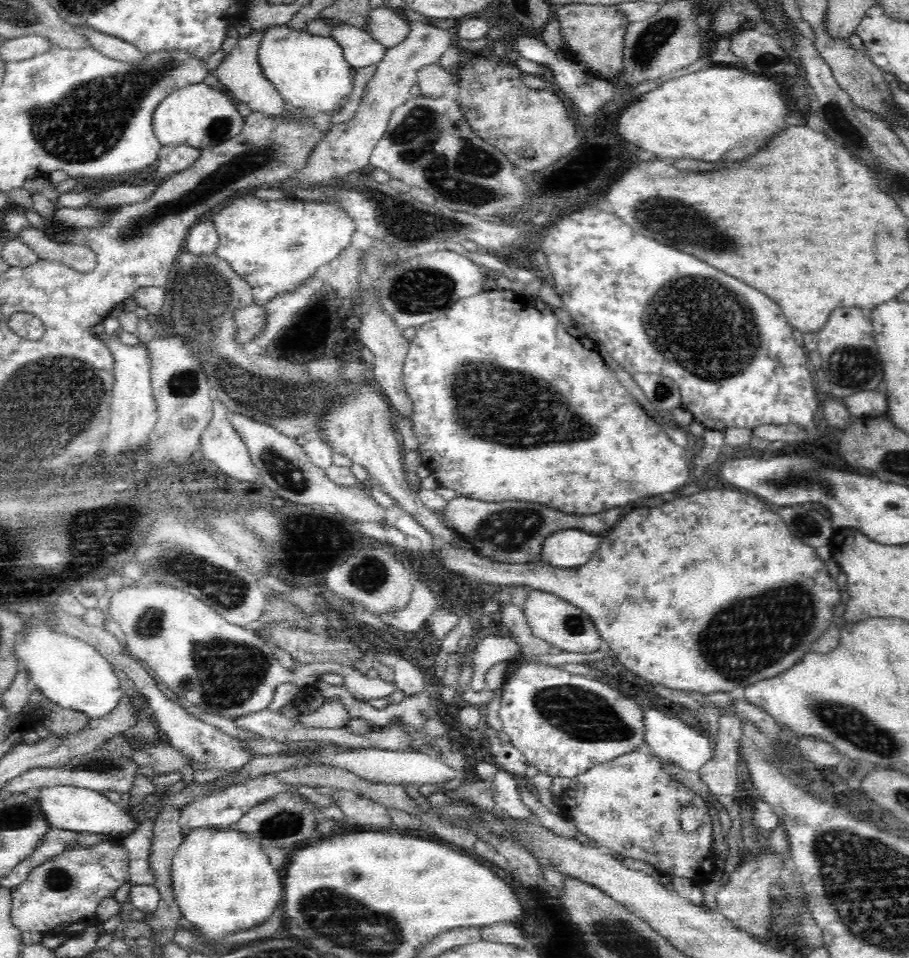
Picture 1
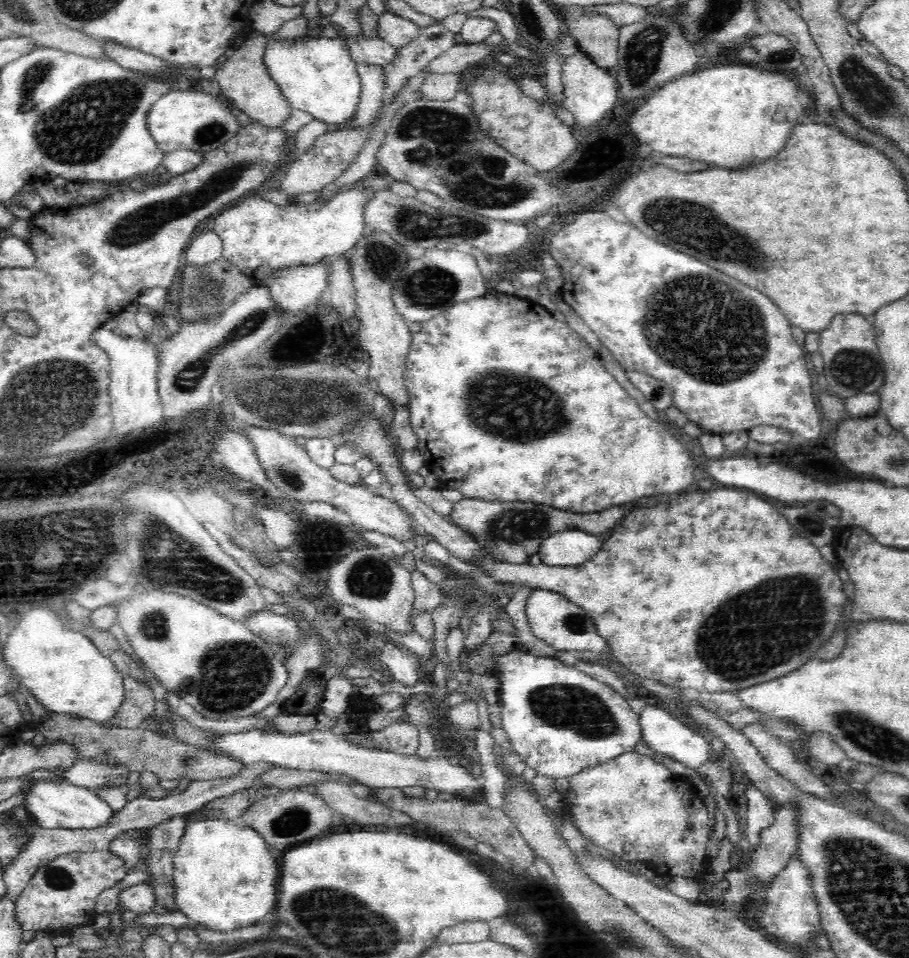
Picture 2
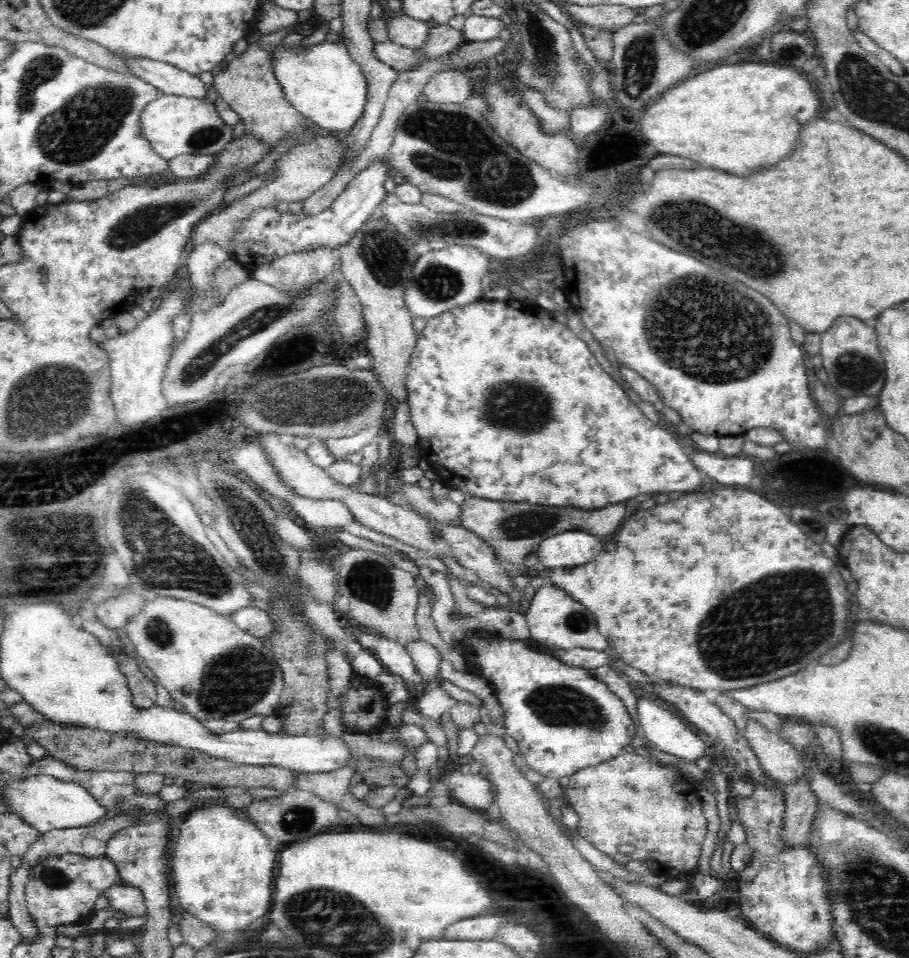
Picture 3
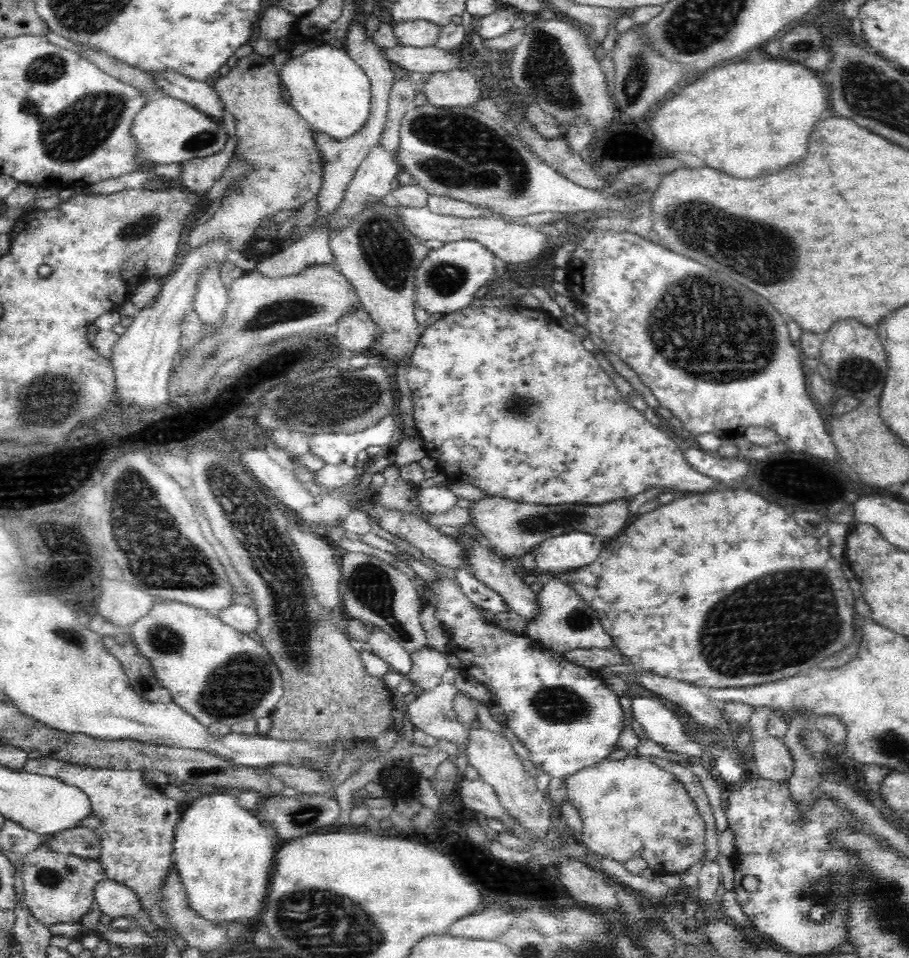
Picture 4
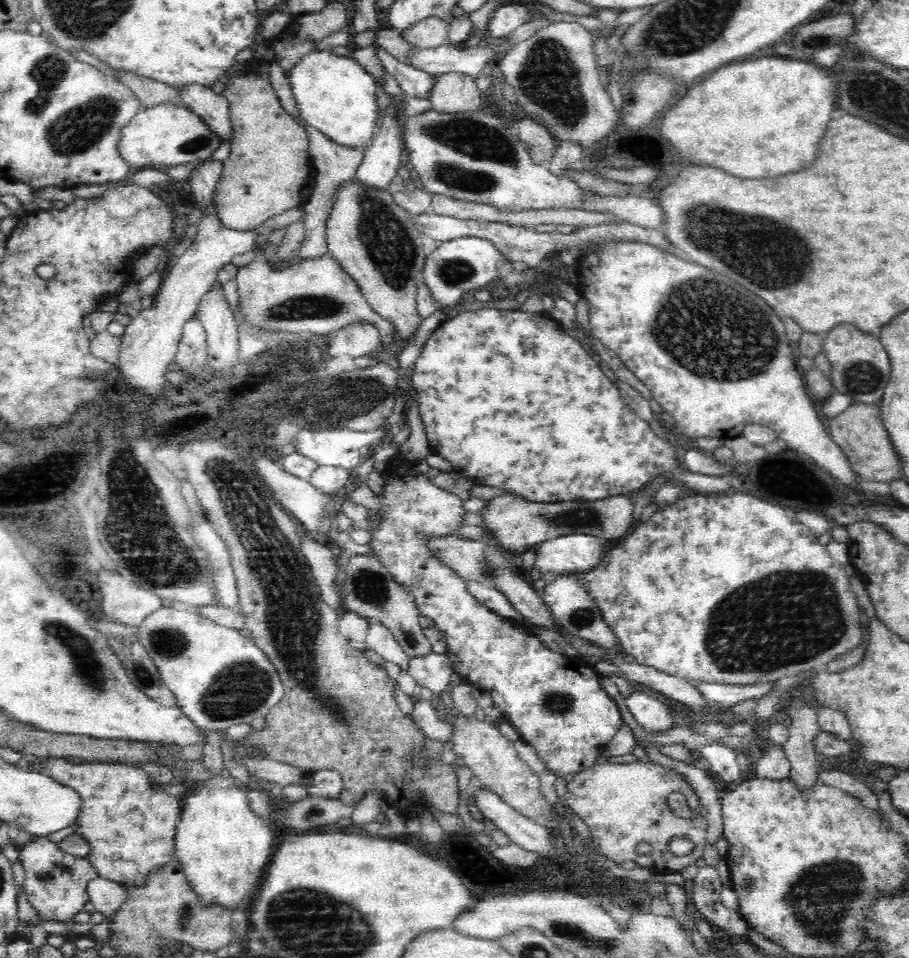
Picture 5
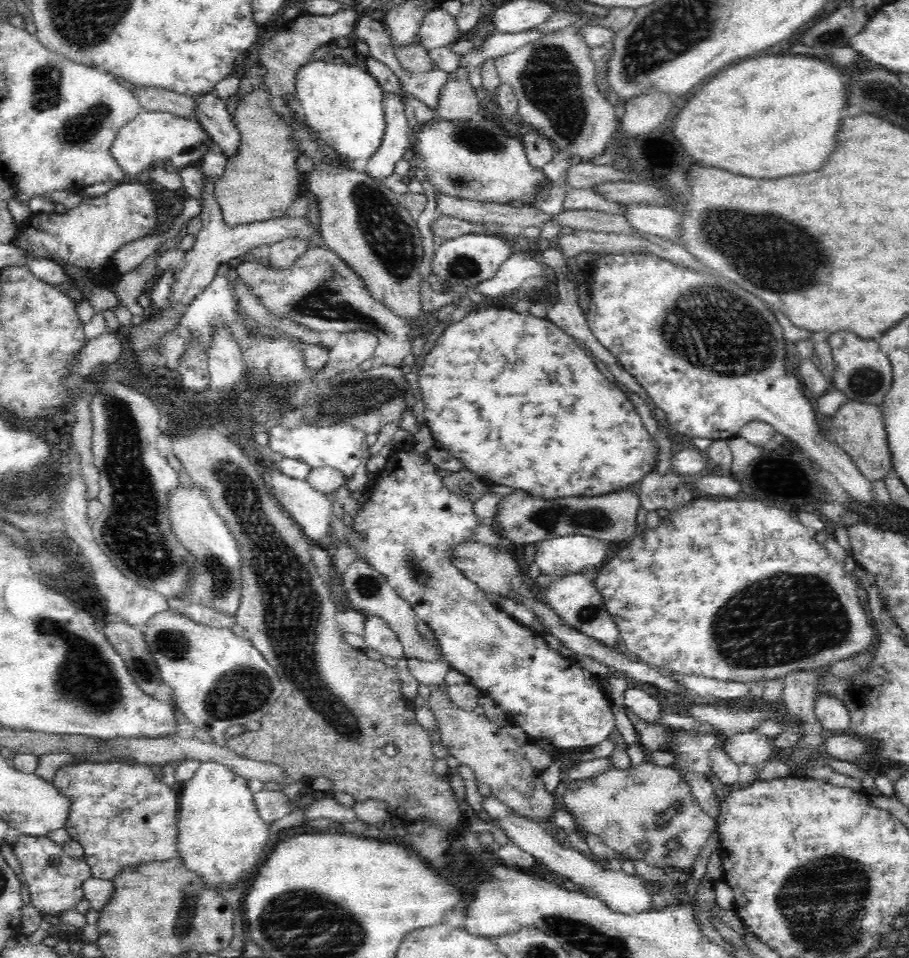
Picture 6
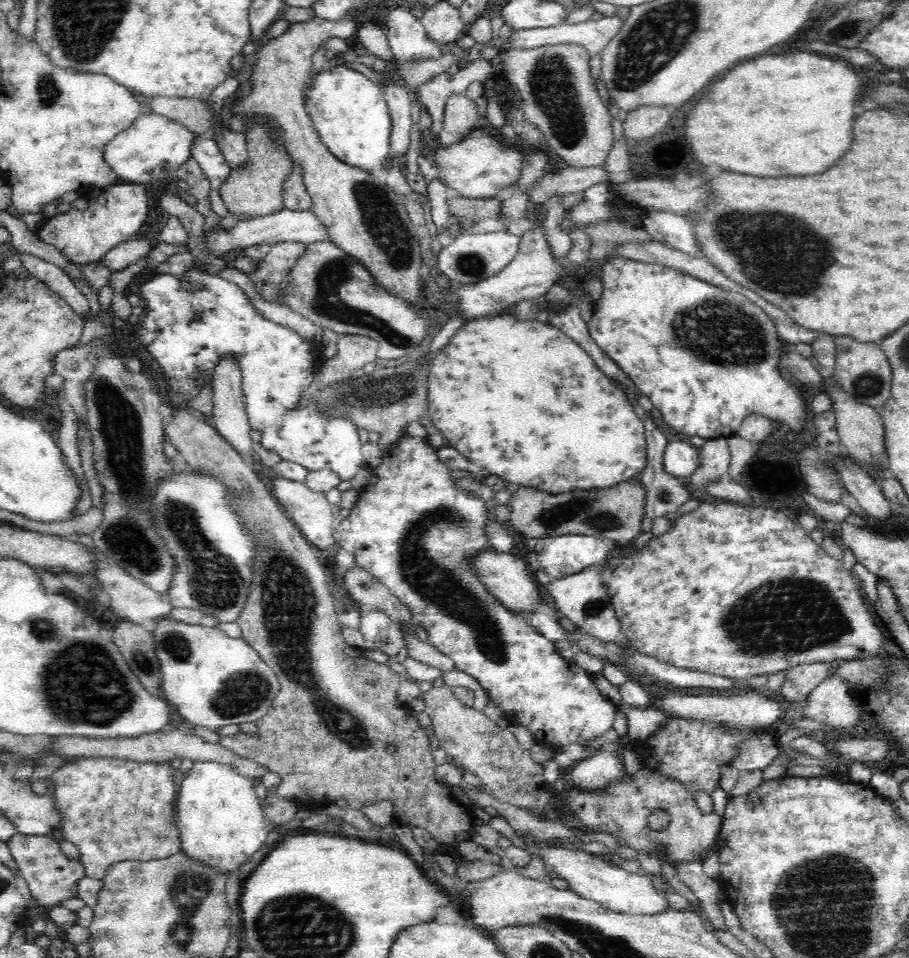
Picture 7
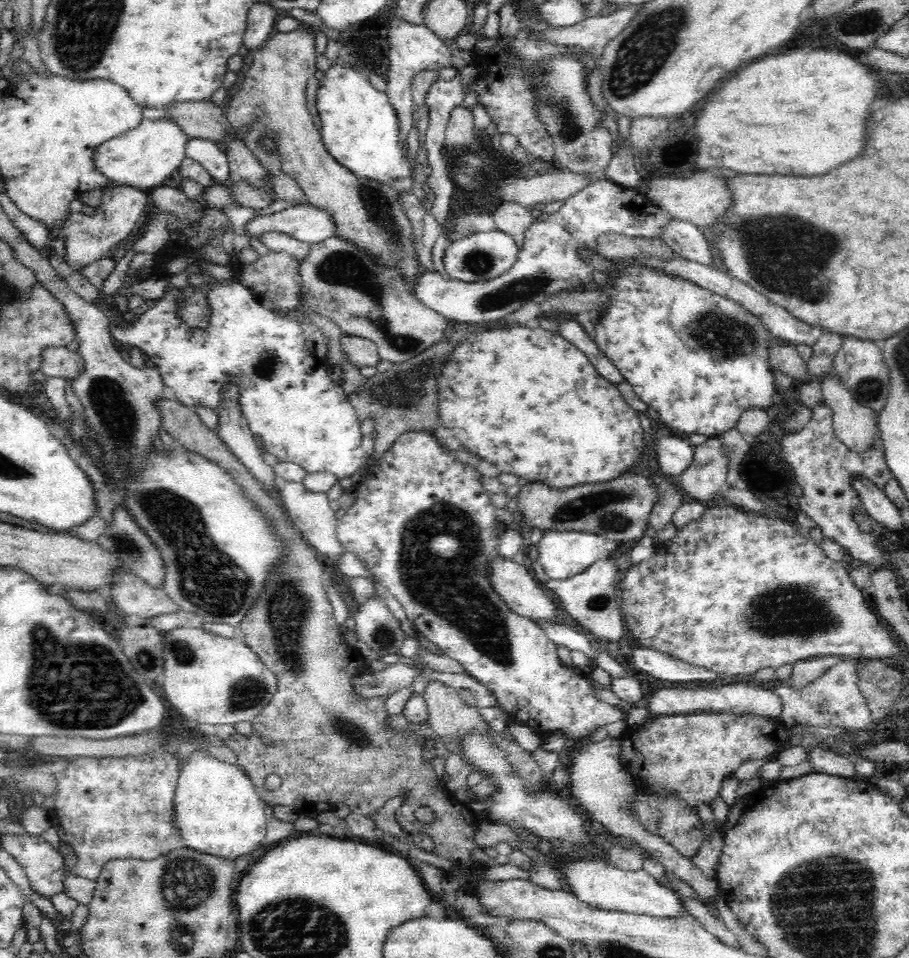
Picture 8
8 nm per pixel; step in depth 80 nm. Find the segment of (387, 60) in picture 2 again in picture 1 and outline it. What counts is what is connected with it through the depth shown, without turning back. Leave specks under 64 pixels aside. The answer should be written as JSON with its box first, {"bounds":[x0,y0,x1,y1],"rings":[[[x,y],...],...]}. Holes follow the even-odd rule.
{"bounds":[330,22,388,69],"rings":[[[330,22],[331,38],[343,49],[346,61],[354,69],[366,68],[380,63],[388,53],[372,34],[342,22]]]}

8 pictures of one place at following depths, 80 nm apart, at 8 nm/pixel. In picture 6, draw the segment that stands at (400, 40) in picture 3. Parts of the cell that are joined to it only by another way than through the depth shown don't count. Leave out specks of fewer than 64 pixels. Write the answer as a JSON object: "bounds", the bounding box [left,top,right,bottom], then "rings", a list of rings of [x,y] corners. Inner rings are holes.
{"bounds":[417,7,459,52],"rings":[[[443,7],[430,9],[421,24],[417,43],[429,52],[436,48],[449,47],[459,39],[456,17]]]}

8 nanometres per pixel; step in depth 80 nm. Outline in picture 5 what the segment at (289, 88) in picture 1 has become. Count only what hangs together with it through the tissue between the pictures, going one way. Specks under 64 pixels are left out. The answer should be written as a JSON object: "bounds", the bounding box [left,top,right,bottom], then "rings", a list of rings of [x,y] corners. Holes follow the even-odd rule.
{"bounds":[290,50,377,149],"rings":[[[332,50],[312,52],[290,70],[290,87],[300,116],[332,142],[350,149],[368,149],[377,134],[377,83],[351,57],[336,56]]]}

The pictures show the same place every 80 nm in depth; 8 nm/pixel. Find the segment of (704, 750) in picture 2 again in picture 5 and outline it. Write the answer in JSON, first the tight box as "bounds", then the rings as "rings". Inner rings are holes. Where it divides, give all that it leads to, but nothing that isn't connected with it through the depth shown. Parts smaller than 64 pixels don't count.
{"bounds":[625,691,676,732],"rings":[[[634,691],[625,698],[625,702],[635,720],[648,731],[660,732],[676,726],[676,718],[660,699]]]}

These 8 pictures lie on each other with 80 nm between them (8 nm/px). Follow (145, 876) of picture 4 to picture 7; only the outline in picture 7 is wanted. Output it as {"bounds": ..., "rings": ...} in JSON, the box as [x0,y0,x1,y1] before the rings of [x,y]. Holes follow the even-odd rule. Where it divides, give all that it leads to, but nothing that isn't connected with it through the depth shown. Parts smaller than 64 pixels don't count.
{"bounds":[52,757,181,878],"rings":[[[84,757],[77,763],[68,763],[56,769],[52,774],[55,790],[55,803],[59,808],[61,816],[61,826],[58,828],[64,840],[73,842],[79,848],[79,861],[84,865],[85,876],[88,878],[104,878],[105,872],[112,864],[125,860],[158,860],[163,859],[181,850],[180,831],[175,825],[175,798],[177,797],[178,781],[180,780],[179,771],[174,771],[170,761],[164,762],[136,762],[128,759],[116,757]]]}

